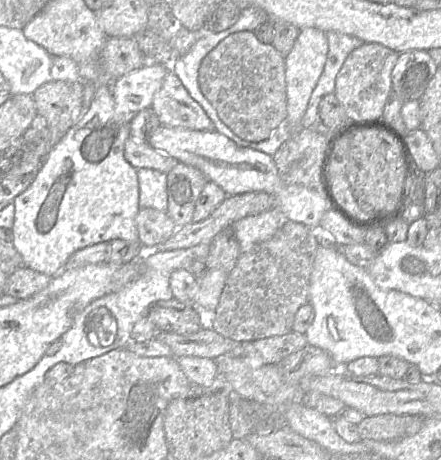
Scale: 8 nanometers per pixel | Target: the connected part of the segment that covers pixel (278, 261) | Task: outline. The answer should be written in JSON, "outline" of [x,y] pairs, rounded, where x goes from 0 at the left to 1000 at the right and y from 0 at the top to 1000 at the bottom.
{"outline":[[[649,478],[615,517],[549,548],[517,596],[490,674],[469,687],[474,709],[542,746],[660,722],[676,672],[701,657],[703,600],[723,517],[719,498]]]}

